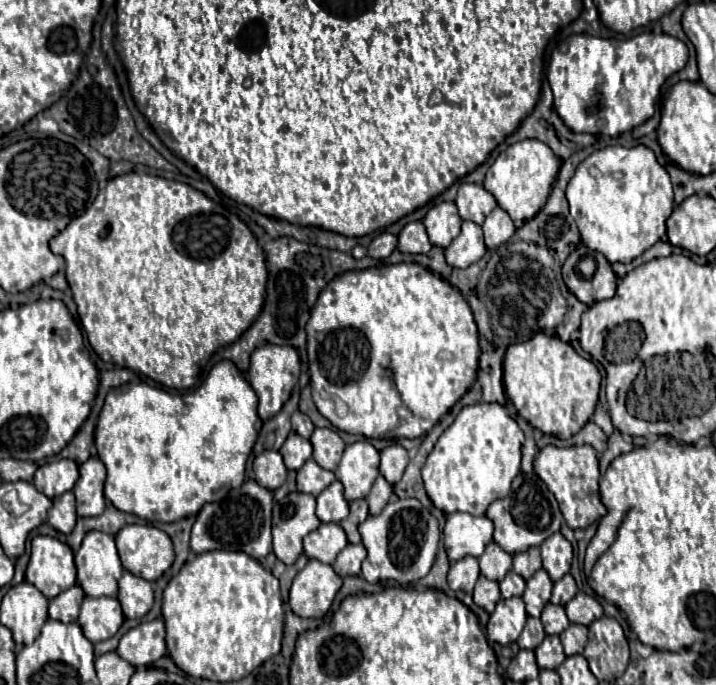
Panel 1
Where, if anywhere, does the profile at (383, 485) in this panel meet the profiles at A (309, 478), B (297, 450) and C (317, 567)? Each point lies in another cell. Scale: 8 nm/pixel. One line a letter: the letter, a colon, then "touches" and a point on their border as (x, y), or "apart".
A: apart
B: apart
C: apart

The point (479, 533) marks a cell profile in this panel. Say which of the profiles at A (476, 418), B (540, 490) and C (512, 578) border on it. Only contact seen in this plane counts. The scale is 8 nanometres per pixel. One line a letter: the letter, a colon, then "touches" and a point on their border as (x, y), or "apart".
A: touches (466, 512)
B: touches (493, 524)
C: apart

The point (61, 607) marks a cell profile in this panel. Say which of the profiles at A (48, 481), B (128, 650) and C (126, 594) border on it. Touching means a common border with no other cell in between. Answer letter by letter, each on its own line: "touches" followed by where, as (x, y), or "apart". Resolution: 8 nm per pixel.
A: apart
B: apart
C: apart

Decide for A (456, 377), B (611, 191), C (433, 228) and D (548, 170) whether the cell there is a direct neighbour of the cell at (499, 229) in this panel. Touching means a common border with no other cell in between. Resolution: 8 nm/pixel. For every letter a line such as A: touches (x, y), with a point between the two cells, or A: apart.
A: apart
B: apart
C: apart
D: touches (508, 214)

